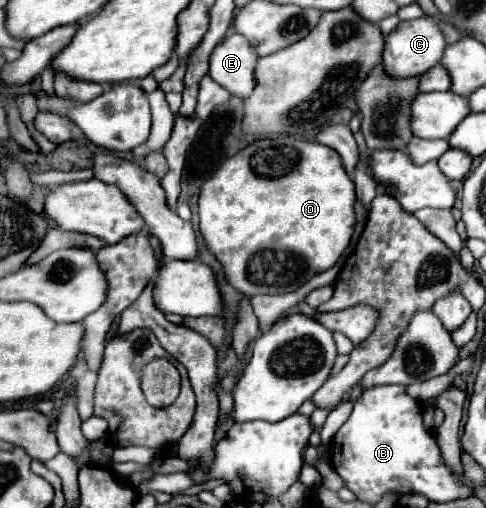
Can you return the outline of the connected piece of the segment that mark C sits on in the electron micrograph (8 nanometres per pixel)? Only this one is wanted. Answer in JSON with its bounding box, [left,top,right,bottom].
[381,16,447,80]

